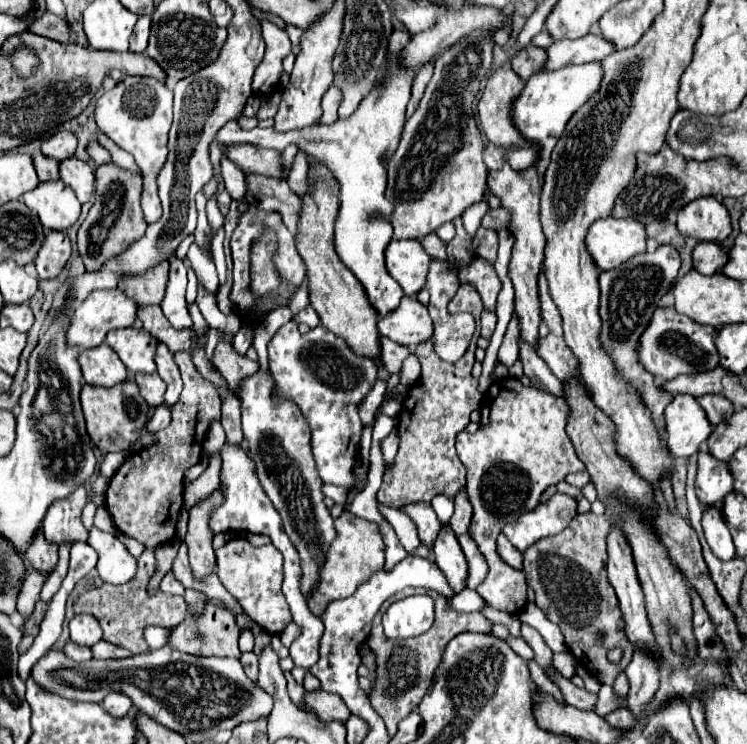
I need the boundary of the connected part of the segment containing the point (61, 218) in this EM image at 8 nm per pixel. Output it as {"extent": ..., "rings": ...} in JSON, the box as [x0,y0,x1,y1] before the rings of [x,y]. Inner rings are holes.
{"extent":[23,181,81,231],"rings":[[[63,181],[39,183],[33,191],[23,195],[23,203],[39,215],[45,229],[55,231],[71,227],[81,213],[81,203]]]}

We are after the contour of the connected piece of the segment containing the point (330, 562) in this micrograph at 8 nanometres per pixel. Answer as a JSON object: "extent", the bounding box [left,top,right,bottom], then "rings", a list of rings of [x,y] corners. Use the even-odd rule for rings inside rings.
{"extent":[307,511,385,615],"rings":[[[343,511],[341,517],[335,519],[335,529],[337,537],[329,547],[327,561],[321,569],[321,583],[313,589],[307,605],[313,615],[321,615],[323,609],[333,601],[333,599],[343,599],[349,597],[363,581],[369,579],[369,575],[377,569],[383,567],[385,563],[385,551],[383,551],[383,539],[379,535],[379,529],[375,523],[365,521],[355,517],[351,511]],[[381,547],[381,551],[379,551]]]}

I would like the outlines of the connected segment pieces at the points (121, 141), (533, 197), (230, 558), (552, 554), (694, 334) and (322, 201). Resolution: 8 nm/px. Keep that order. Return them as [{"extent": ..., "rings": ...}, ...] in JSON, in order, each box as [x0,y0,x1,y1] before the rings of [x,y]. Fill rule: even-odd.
[{"extent":[95,77,173,223],"rings":[[[125,77],[109,93],[97,101],[95,119],[99,129],[111,137],[121,149],[129,151],[143,171],[143,197],[141,207],[147,223],[161,217],[161,201],[157,197],[157,173],[167,159],[167,133],[173,119],[173,91],[151,77]]]},{"extent":[483,145,545,377],"rings":[[[487,145],[483,153],[483,161],[487,165],[487,185],[493,195],[501,199],[501,205],[507,207],[513,215],[511,219],[511,233],[515,235],[515,247],[513,247],[513,257],[509,263],[509,277],[515,287],[515,311],[511,315],[509,327],[505,331],[501,349],[499,349],[499,359],[503,365],[509,367],[511,377],[521,377],[523,375],[523,365],[517,359],[519,357],[519,321],[521,321],[521,341],[531,345],[539,345],[539,325],[541,325],[541,313],[539,313],[539,289],[537,289],[537,275],[543,265],[543,251],[545,251],[545,235],[541,231],[539,223],[539,193],[541,193],[541,179],[537,175],[537,169],[531,167],[527,171],[513,171],[507,165],[503,149],[497,149],[495,145]]]},{"extent":[217,537,291,633],"rings":[[[235,537],[227,541],[217,555],[217,575],[225,589],[239,599],[245,613],[267,633],[281,633],[291,623],[291,611],[287,609],[287,601],[281,593],[283,583],[283,555],[269,543],[263,547],[251,545],[245,537]]]},{"extent":[523,511,633,685],"rings":[[[593,511],[579,513],[563,533],[553,535],[553,537],[545,537],[543,541],[537,541],[535,545],[531,545],[531,549],[527,549],[523,553],[523,573],[527,577],[527,585],[535,591],[537,607],[545,611],[549,621],[553,621],[555,625],[561,627],[561,633],[565,635],[565,645],[569,647],[569,653],[573,653],[575,659],[599,683],[613,685],[617,673],[623,671],[627,667],[627,663],[631,661],[633,649],[631,649],[631,643],[627,641],[627,637],[623,637],[623,615],[619,613],[617,595],[611,589],[611,583],[607,579],[607,529],[611,529],[611,525],[609,525],[605,515],[597,517]],[[595,631],[607,633],[603,643],[593,641]],[[609,649],[621,649],[623,651],[619,665],[615,665],[607,659]]]},{"extent":[639,307,719,381],"rings":[[[659,307],[655,309],[647,331],[641,335],[639,361],[659,381],[669,381],[675,379],[677,375],[689,375],[695,371],[697,373],[711,371],[719,365],[719,353],[715,351],[713,341],[715,337],[717,337],[715,327],[699,325],[689,317],[679,315],[673,307]]]},{"extent":[295,159,379,365],"rings":[[[309,159],[309,185],[313,191],[309,191],[303,197],[299,235],[295,241],[297,241],[299,255],[307,265],[307,287],[309,287],[311,307],[317,311],[321,325],[327,327],[337,337],[343,337],[347,341],[347,345],[351,345],[353,353],[359,353],[359,357],[371,357],[371,361],[375,361],[379,365],[379,331],[377,331],[379,315],[375,313],[375,309],[371,309],[371,305],[367,305],[367,299],[363,297],[363,287],[359,285],[359,281],[355,281],[355,275],[343,265],[343,261],[339,261],[335,247],[333,247],[335,221],[337,221],[337,213],[339,213],[339,185],[327,167],[321,163],[315,163],[313,159]]]}]

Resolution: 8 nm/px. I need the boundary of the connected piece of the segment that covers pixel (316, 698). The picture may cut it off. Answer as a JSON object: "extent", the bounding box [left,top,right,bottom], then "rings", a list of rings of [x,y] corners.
{"extent":[305,691,351,721],"rings":[[[327,691],[305,693],[305,707],[315,711],[323,721],[333,721],[333,719],[347,721],[347,717],[351,715],[347,705],[343,705],[343,699]]]}

